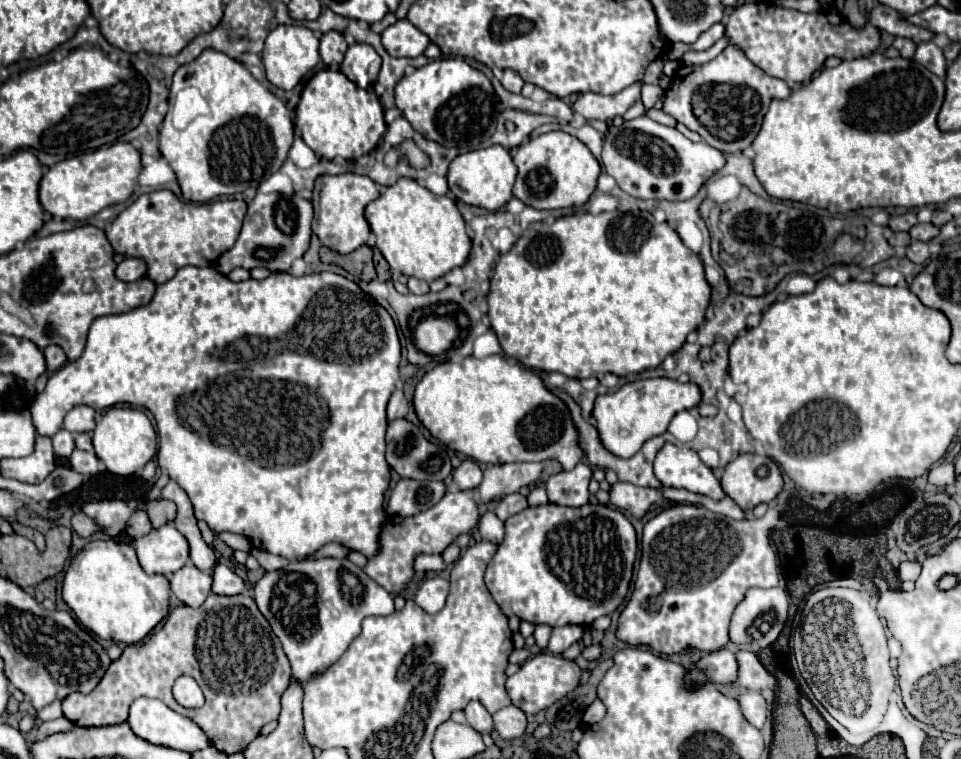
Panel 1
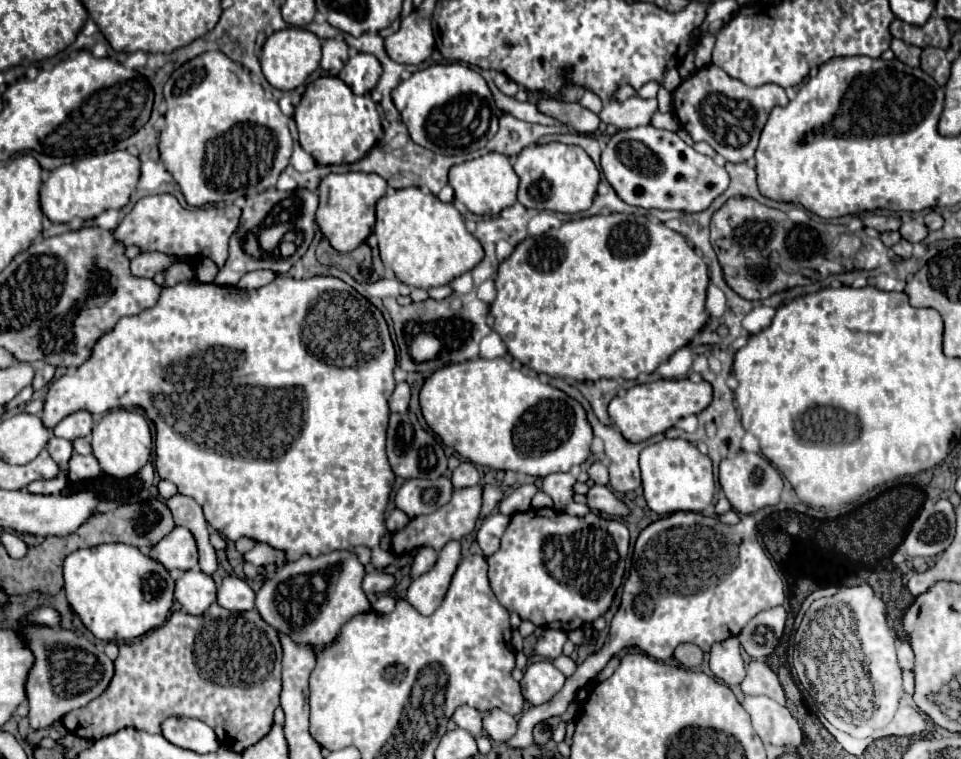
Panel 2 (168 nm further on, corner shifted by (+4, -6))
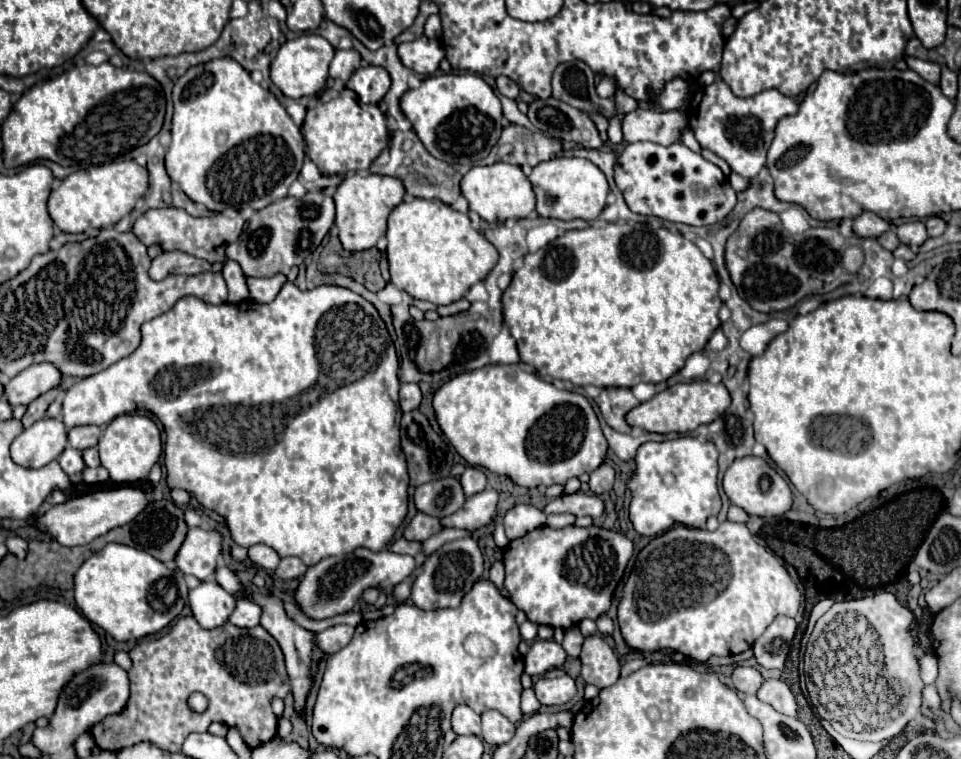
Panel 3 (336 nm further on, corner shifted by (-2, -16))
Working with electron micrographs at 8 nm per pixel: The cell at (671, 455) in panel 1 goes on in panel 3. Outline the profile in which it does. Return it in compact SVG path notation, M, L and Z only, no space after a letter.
M679 436L665 442L645 442L637 448L635 470L629 474L631 490L631 524L641 536L657 536L675 524L705 528L709 516L717 516L721 510L721 498L717 490L717 448L713 442L701 442L693 436Z

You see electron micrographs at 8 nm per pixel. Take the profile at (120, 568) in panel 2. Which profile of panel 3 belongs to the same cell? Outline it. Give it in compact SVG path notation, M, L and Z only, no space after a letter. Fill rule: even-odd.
M111 542L89 556L75 572L75 602L89 622L103 628L115 640L127 642L167 628L187 602L187 584L179 570L167 568L151 554ZM153 600L159 600L165 610L155 608Z

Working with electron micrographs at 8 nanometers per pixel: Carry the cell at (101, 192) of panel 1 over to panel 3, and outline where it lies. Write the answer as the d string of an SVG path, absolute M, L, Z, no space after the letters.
M133 160L109 162L101 166L93 166L89 170L77 170L63 180L63 184L51 192L49 196L49 216L53 222L71 234L81 234L89 226L105 228L115 226L123 216L127 216L137 198L141 198L147 190L147 168L139 166Z

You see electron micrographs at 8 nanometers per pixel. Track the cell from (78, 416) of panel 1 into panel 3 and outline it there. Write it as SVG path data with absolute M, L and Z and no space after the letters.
M75 426L69 430L69 446L77 450L87 450L91 446L97 446L101 436L99 426Z

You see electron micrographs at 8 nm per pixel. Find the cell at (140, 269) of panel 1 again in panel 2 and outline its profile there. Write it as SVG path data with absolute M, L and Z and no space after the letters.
M147 252L147 254L139 254L137 258L133 258L129 264L129 270L137 278L153 278L159 270L171 266L171 262L173 262L173 258L169 258L165 254Z

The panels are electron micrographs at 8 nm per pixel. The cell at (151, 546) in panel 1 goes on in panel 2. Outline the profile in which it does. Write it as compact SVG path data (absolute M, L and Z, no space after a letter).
M177 526L151 548L149 558L165 566L167 570L197 568L195 538L187 528Z

